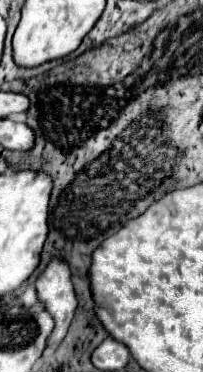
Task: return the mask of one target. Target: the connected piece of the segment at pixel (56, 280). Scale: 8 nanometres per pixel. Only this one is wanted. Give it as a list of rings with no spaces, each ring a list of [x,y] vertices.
[[[52,261],[36,281],[38,301],[54,317],[56,325],[48,337],[48,345],[60,345],[68,333],[76,309],[76,295],[70,271],[64,261]]]

